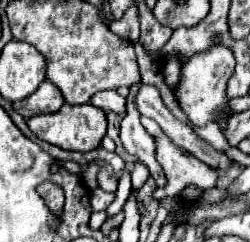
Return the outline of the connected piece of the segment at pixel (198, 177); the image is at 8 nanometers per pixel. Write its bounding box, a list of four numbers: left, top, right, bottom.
[142,118,216,200]

